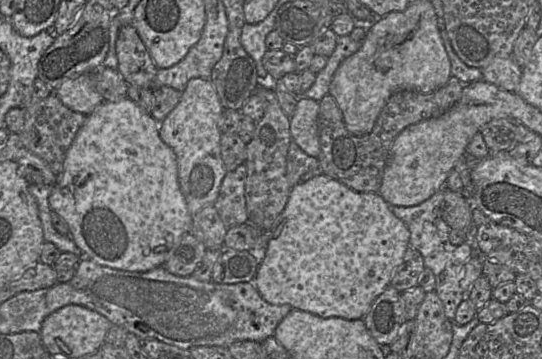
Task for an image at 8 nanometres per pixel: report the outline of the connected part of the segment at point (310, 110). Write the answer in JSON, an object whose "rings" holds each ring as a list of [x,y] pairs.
{"rings":[[[310,98],[297,100],[290,117],[292,140],[309,156],[317,158],[320,153],[318,136],[319,102]]]}

